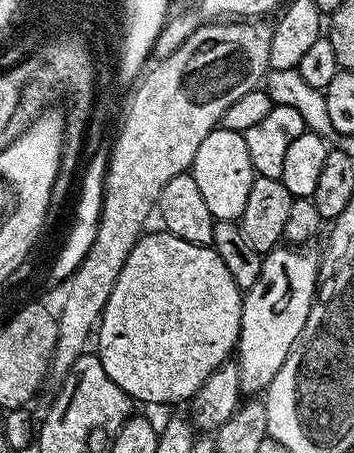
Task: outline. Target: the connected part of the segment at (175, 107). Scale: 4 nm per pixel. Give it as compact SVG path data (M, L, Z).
M204 22L183 42L176 54L157 61L153 65L155 68L137 81L130 109L122 120L122 133L112 140L96 236L78 269L64 284L66 297L62 300L62 309L56 312L58 337L50 359L51 377L66 376L72 362L87 351L86 343L89 340L91 343L92 333L97 329L104 306L112 294L112 286L116 278L120 278L120 270L124 270L124 262L128 262L132 246L136 246L138 239L147 231L146 219L155 215L160 190L164 190L164 186L168 186L168 182L181 172L193 169L200 142L204 142L204 138L221 125L224 110L263 83L262 75L270 68L271 31L271 25L266 25L266 22Z

